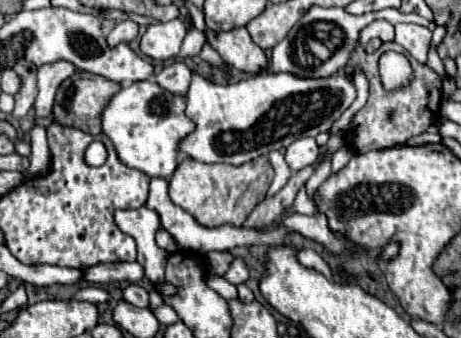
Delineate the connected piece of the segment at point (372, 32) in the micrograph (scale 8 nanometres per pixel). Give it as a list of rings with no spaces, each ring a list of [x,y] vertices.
[[[373,21],[371,25],[367,25],[363,31],[361,31],[361,37],[359,37],[359,43],[361,45],[367,45],[371,39],[383,39],[383,41],[393,41],[395,39],[395,33],[393,33],[393,25],[387,23],[387,21]]]

